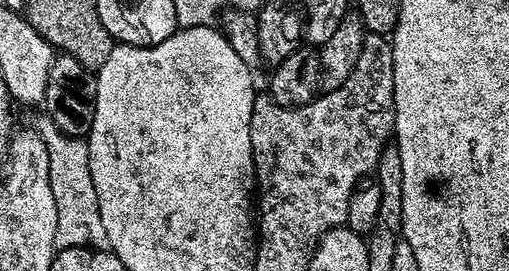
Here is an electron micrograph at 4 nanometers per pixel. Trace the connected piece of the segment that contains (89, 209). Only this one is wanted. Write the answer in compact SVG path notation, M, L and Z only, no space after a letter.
M41 118L35 125L41 141L47 146L49 165L51 166L51 190L55 193L55 206L59 210L59 226L55 234L58 249L90 247L104 249L109 243L107 229L103 227L103 218L99 214L99 198L95 198L95 182L91 182L91 162L89 161L89 145L79 142L76 136L64 136L48 118Z

